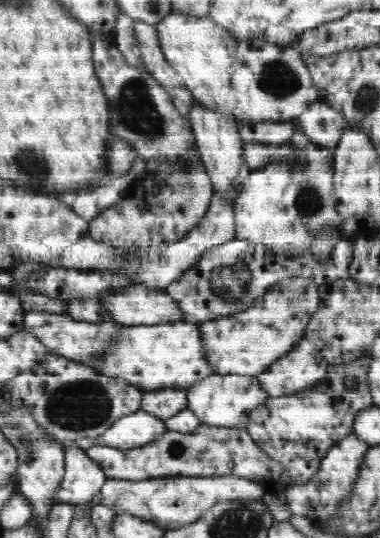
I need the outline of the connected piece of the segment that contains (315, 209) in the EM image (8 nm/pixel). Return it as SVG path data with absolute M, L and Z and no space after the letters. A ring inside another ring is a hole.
M298 117L291 122L295 133L287 143L298 146L304 166L276 163L252 170L244 191L233 202L235 238L265 244L289 256L306 253L315 234L326 226L335 226L343 232L340 214L334 207L332 151L312 143L299 126Z

